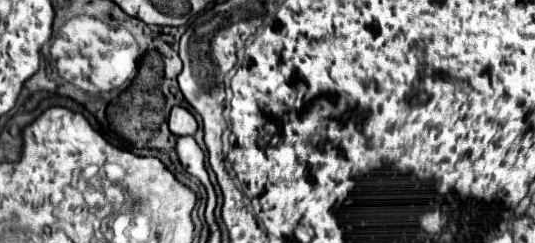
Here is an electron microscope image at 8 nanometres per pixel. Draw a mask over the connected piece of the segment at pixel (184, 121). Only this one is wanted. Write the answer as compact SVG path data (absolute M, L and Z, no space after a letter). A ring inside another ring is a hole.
M175 105L171 109L171 115L169 115L169 129L177 137L181 137L181 135L195 135L197 121L195 121L195 117L187 109Z

